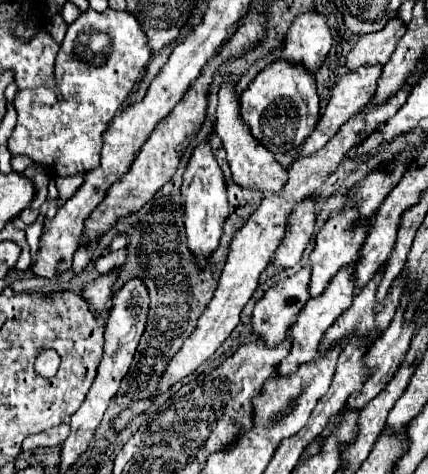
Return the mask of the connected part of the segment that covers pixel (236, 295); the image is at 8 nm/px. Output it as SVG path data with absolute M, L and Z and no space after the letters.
M402 88L398 90L386 104L382 104L382 108L376 108L372 112L360 112L356 116L352 116L338 132L334 138L330 138L326 142L324 148L320 148L318 152L310 154L310 156L304 156L304 158L298 158L290 168L288 168L288 182L284 184L282 192L278 194L266 194L260 202L260 206L256 208L256 212L246 220L246 224L242 226L242 230L234 236L232 244L230 244L230 252L228 252L228 258L226 258L226 264L224 264L224 270L222 270L222 276L218 280L218 286L216 286L216 292L214 292L214 298L210 300L210 304L206 306L206 310L202 312L202 316L198 318L198 326L196 330L184 340L182 348L170 358L166 370L160 374L160 382L158 382L158 388L154 394L146 396L146 398L138 398L138 400L132 400L132 404L122 410L114 422L112 422L112 430L124 430L136 416L140 416L144 410L150 408L150 404L154 402L156 396L168 392L174 382L180 382L182 378L190 376L206 358L210 358L216 348L230 336L230 332L236 328L238 324L238 318L240 318L240 312L242 308L246 306L246 302L252 298L256 286L258 286L258 278L262 274L262 270L268 266L274 250L278 248L282 236L284 236L284 230L286 230L286 220L288 216L294 212L294 208L304 200L308 198L316 188L322 186L322 182L332 174L336 172L338 164L344 160L346 152L358 144L358 140L362 140L362 136L366 136L366 132L372 132L382 120L388 120L390 116L394 116L394 112L398 110L398 104L404 104L406 102L406 96L408 96L408 90Z

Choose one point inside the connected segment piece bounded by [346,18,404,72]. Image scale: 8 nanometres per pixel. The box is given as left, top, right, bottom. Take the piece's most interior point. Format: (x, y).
(371, 49)

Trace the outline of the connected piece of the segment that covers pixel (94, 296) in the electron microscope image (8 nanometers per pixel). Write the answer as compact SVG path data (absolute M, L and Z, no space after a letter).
M112 268L108 274L102 274L98 276L94 282L88 282L82 286L80 290L80 296L92 306L94 310L94 316L96 318L102 318L104 314L110 314L110 302L112 302L112 296L114 296L114 282L118 278L118 270Z

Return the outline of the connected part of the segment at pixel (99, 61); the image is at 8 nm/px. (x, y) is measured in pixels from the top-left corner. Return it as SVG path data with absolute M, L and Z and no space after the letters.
M88 8L68 26L68 32L62 40L58 60L56 60L56 84L58 92L18 92L14 98L14 108L18 112L18 122L14 126L14 136L8 140L8 150L12 156L28 156L36 164L48 168L56 176L76 176L84 174L100 164L102 150L102 132L108 128L108 122L114 118L116 110L122 108L122 102L128 100L134 84L148 66L150 48L146 46L146 36L136 24L130 12L96 12Z

